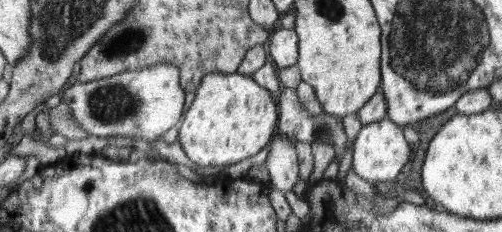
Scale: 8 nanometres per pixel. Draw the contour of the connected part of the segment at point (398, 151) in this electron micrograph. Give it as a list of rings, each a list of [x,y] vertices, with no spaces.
[[[387,117],[362,125],[353,142],[354,156],[351,168],[369,183],[394,181],[412,154],[408,142],[402,136],[402,128],[398,128],[398,124]]]

